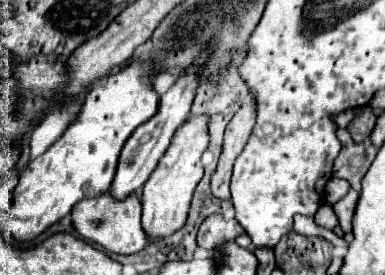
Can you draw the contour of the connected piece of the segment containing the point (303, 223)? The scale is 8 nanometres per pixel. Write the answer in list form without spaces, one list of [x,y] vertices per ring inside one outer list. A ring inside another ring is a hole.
[[[304,215],[296,217],[296,221],[294,221],[294,231],[300,233],[300,235],[308,235],[308,237],[310,237],[310,235],[324,237],[324,239],[328,239],[332,245],[348,245],[344,239],[336,237],[332,231],[328,231],[328,229],[324,229],[324,227],[318,227],[318,225],[314,223],[314,219],[304,217]]]

